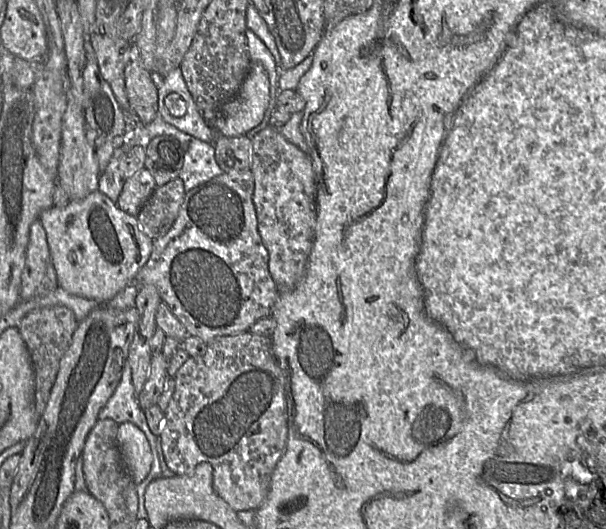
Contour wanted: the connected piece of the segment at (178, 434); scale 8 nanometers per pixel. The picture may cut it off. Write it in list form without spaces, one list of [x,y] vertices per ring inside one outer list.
[[[247,331],[238,335],[217,337],[206,343],[206,345],[206,350],[203,354],[189,357],[174,376],[174,392],[164,412],[163,427],[159,435],[159,446],[168,469],[175,475],[190,475],[199,463],[210,463],[213,468],[214,491],[236,512],[256,510],[267,496],[272,473],[287,446],[288,415],[285,393],[286,375],[273,354],[270,337],[263,337]]]

